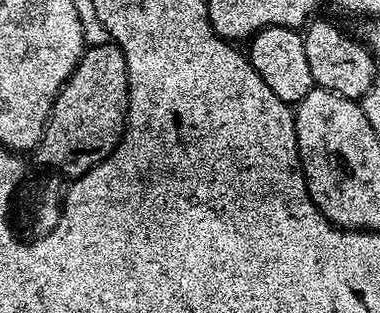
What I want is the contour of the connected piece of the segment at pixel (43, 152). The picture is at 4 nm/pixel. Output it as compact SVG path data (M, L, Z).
M114 42L90 45L53 102L43 136L33 156L47 167L44 169L54 170L64 177L85 175L119 145L123 127L127 124L128 102L125 54Z

